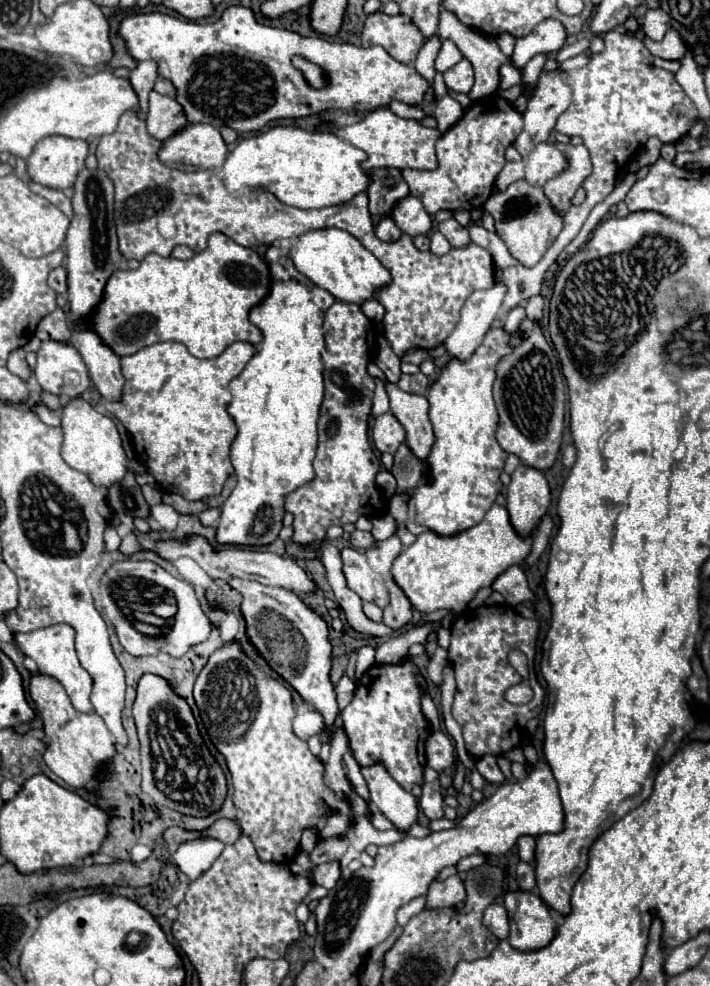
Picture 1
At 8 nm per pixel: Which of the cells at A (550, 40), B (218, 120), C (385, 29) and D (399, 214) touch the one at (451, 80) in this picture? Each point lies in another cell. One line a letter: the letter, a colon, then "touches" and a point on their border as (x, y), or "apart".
A: apart
B: touches (445, 82)
C: apart
D: apart

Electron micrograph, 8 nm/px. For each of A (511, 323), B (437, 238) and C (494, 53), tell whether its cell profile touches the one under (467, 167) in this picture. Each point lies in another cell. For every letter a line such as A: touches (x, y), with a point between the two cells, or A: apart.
A: apart
B: apart
C: touches (483, 96)

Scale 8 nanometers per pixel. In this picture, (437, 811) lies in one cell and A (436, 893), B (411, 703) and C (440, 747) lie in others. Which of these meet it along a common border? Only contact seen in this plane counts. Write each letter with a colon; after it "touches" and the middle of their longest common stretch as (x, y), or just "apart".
A: apart
B: touches (422, 774)
C: touches (433, 768)

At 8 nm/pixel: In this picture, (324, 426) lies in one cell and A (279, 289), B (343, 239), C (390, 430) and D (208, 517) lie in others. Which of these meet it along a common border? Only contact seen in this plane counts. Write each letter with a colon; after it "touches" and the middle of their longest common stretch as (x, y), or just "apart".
A: touches (319, 410)
B: touches (348, 302)
C: touches (371, 439)
D: apart

